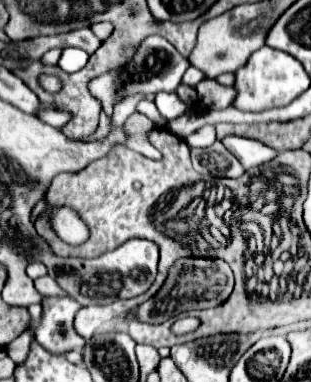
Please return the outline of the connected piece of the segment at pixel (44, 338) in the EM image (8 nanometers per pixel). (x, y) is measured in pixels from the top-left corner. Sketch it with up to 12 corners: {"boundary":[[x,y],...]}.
{"boundary":[[69,296],[43,298],[35,338],[65,354],[85,346],[73,330],[81,308]]}

